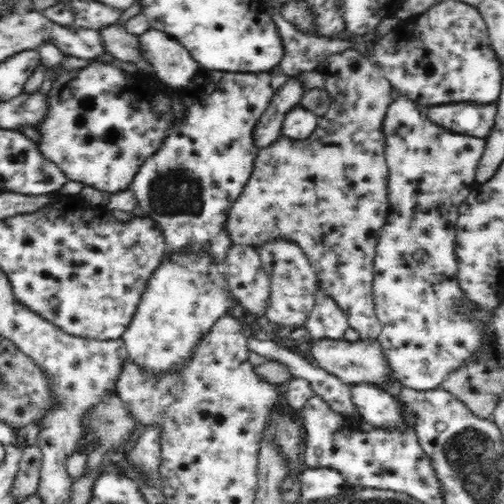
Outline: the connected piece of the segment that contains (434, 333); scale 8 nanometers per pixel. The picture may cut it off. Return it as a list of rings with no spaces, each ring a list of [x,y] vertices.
[[[396,95],[388,109],[384,135],[389,172],[389,211],[375,242],[374,280],[371,285],[375,314],[383,324],[381,334],[376,339],[384,347],[389,364],[392,365],[393,376],[402,387],[434,390],[440,388],[442,381],[453,370],[470,360],[491,335],[489,326],[474,315],[468,293],[461,288],[455,249],[458,206],[466,200],[470,188],[475,185],[478,162],[482,158],[486,139],[446,132],[429,120],[427,107],[399,95]]]

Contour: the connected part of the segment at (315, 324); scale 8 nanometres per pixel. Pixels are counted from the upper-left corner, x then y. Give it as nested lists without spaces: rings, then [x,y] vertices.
[[[318,284],[318,292],[315,294],[315,307],[304,322],[303,331],[311,340],[320,341],[322,339],[342,339],[348,328],[349,324],[344,311],[338,307],[334,299],[327,298],[326,294],[319,290]]]

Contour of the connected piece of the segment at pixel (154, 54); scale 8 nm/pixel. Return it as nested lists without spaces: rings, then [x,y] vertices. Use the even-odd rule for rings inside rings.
[[[150,29],[140,35],[142,58],[150,62],[154,75],[169,87],[184,88],[202,71],[188,50],[165,32]]]

